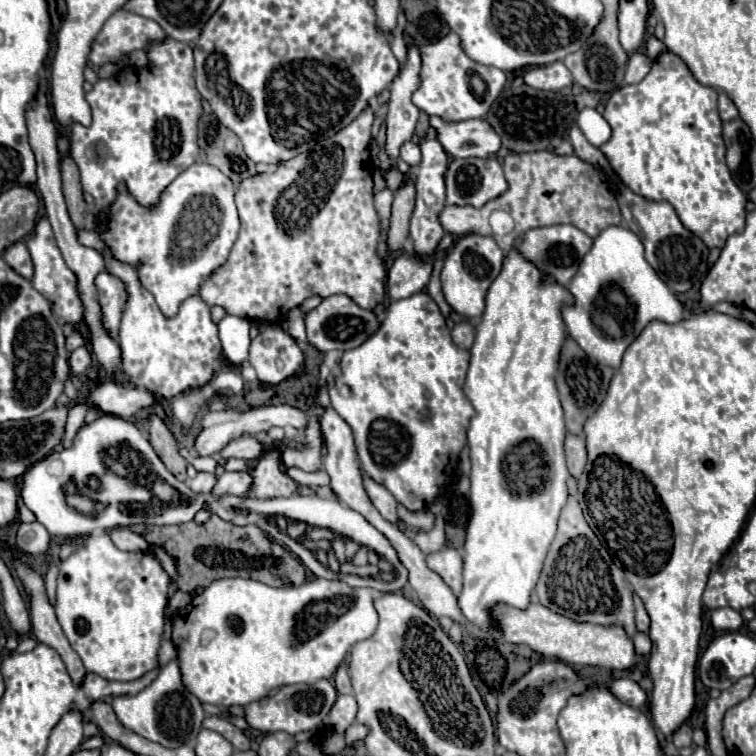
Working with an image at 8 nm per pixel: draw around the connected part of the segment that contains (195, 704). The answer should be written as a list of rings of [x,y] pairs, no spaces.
[[[171,660],[157,678],[143,688],[135,696],[115,696],[113,698],[113,710],[123,724],[123,728],[157,742],[165,748],[179,748],[183,744],[195,746],[195,738],[201,730],[201,722],[205,718],[205,712],[201,708],[201,702],[181,684],[179,664],[177,660]]]

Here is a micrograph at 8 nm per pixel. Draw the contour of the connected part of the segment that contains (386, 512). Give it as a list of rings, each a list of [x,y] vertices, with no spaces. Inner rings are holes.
[[[363,474],[363,486],[365,486],[365,492],[371,498],[373,506],[381,512],[381,516],[395,524],[397,522],[397,500],[391,496],[391,492],[387,492],[387,488],[383,488],[375,480],[371,480],[367,474]]]

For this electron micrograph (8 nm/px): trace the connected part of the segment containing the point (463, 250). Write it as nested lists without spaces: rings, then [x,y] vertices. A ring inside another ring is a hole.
[[[465,234],[455,240],[455,244],[447,250],[447,258],[441,270],[441,286],[443,286],[445,300],[457,314],[465,318],[479,318],[483,314],[487,288],[501,272],[503,258],[505,258],[503,250],[495,244],[491,236]]]

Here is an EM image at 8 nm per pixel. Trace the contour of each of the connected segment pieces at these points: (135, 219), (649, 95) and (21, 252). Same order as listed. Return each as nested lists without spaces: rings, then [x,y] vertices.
[[[195,162],[163,190],[159,204],[151,208],[139,204],[121,184],[117,188],[117,198],[107,210],[107,214],[97,216],[97,218],[107,216],[109,218],[107,226],[103,230],[95,226],[95,232],[99,232],[99,238],[107,244],[115,260],[123,264],[131,264],[135,272],[139,272],[139,282],[143,284],[143,288],[147,288],[155,296],[155,302],[161,308],[163,316],[171,318],[175,316],[175,312],[179,312],[179,304],[183,304],[187,296],[199,294],[199,284],[207,280],[211,272],[215,272],[215,268],[227,262],[227,256],[239,234],[239,216],[237,216],[237,206],[233,202],[233,194],[235,194],[235,186],[223,172],[219,172],[215,166]]]
[[[665,50],[657,56],[651,72],[639,84],[625,84],[617,88],[605,104],[603,118],[611,126],[611,138],[607,144],[601,144],[599,150],[605,154],[607,162],[627,188],[639,192],[639,196],[647,200],[669,202],[675,208],[681,224],[699,236],[707,248],[721,248],[731,234],[745,228],[747,196],[733,182],[725,164],[725,144],[721,138],[721,118],[717,112],[717,90],[699,84],[679,56]]]
[[[15,242],[13,246],[9,246],[3,252],[3,260],[15,270],[19,272],[19,276],[31,280],[33,276],[33,264],[31,264],[31,256],[27,252],[27,246],[23,242]]]

